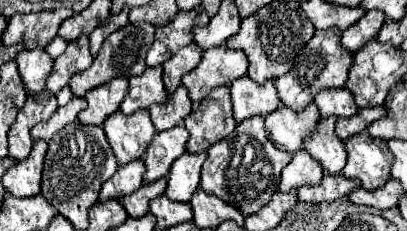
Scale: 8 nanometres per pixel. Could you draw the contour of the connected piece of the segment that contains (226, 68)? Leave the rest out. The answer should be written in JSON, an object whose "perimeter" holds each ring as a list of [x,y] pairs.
{"perimeter":[[[217,46],[213,50],[205,50],[197,68],[181,78],[181,82],[189,88],[189,98],[193,102],[201,102],[213,88],[231,86],[233,80],[247,74],[247,56],[241,50],[229,50]]]}

